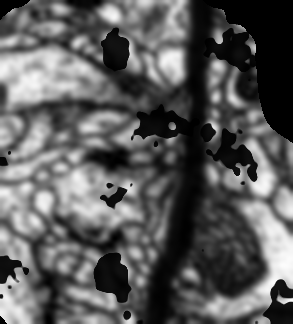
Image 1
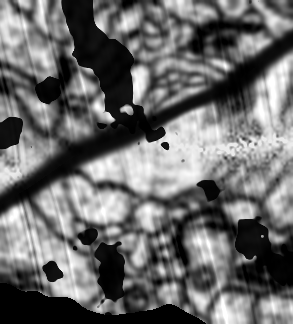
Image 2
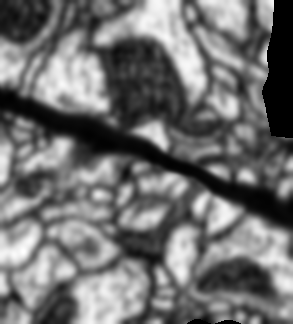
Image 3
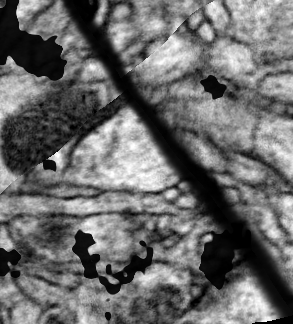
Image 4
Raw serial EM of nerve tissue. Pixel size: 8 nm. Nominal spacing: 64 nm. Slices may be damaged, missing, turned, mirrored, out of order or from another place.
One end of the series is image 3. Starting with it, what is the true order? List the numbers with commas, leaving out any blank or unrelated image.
3, 1, 4, 2

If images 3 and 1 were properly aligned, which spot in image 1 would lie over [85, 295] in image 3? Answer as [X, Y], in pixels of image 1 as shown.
[14, 91]

